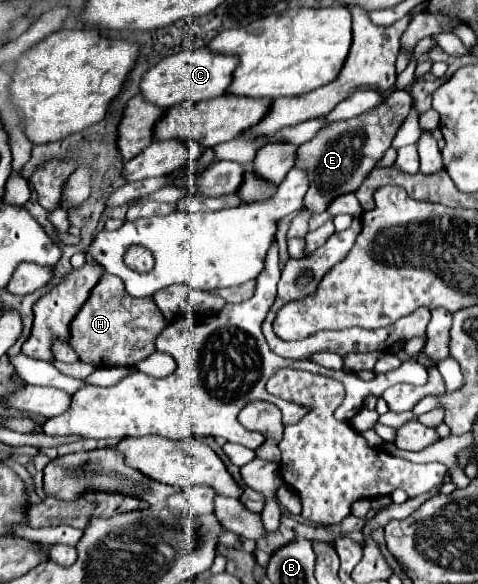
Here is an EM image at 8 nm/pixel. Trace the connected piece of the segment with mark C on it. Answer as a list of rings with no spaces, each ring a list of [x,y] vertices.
[[[207,47],[193,49],[193,51],[181,51],[177,55],[169,55],[161,59],[155,67],[145,71],[141,77],[139,89],[147,103],[157,105],[161,109],[169,109],[185,101],[215,99],[227,91],[235,67],[237,67],[237,57],[217,55],[217,53],[211,53]]]

